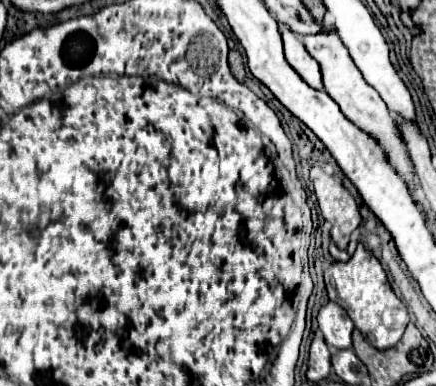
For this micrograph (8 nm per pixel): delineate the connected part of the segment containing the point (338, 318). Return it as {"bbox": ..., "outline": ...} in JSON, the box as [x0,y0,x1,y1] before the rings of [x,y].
{"bbox":[317,301,353,351],"outline":[[[329,301],[319,309],[317,315],[319,329],[325,337],[325,343],[337,351],[337,349],[349,349],[351,347],[351,331],[353,331],[353,321],[349,315],[339,307],[337,303]]]}

